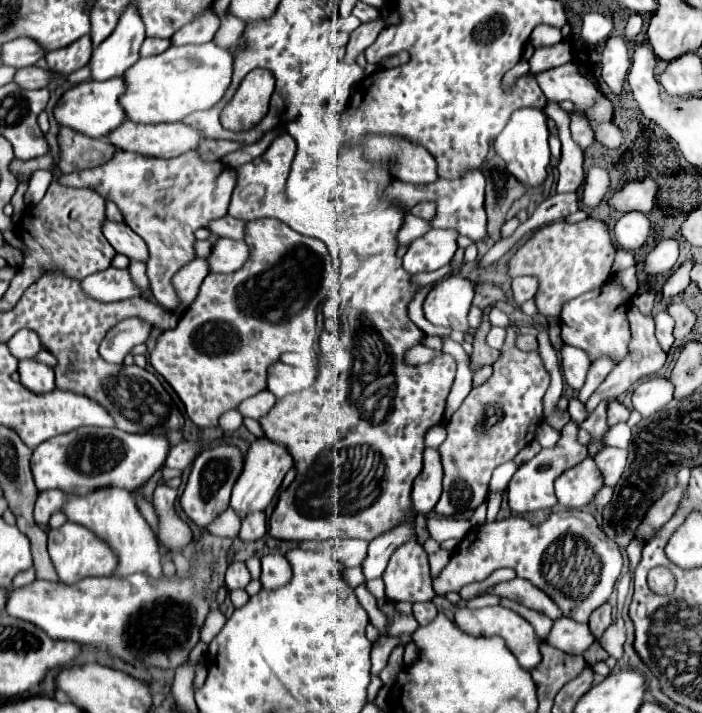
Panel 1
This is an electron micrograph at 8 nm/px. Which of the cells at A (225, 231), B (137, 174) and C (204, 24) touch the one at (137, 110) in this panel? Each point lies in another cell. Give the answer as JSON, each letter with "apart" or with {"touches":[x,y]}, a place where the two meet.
{"A":"apart","B":"apart","C":{"touches":[192,43]}}

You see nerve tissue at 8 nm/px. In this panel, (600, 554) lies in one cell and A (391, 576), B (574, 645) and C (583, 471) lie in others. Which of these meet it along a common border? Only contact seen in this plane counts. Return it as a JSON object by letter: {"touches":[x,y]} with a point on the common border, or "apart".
{"A":{"touches":[433,588]},"B":{"touches":[574,619]},"C":{"touches":[574,508]}}

